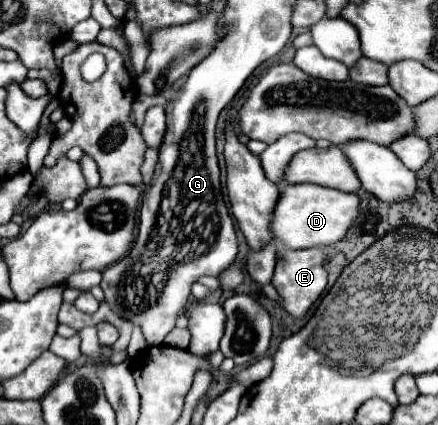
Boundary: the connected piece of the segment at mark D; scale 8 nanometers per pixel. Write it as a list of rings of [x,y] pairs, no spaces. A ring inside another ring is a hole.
[[[293,184],[281,190],[281,198],[273,212],[271,232],[273,238],[281,240],[287,248],[313,248],[313,246],[331,246],[345,238],[347,230],[355,224],[359,216],[361,198],[359,194],[345,194],[333,188],[317,184]]]

